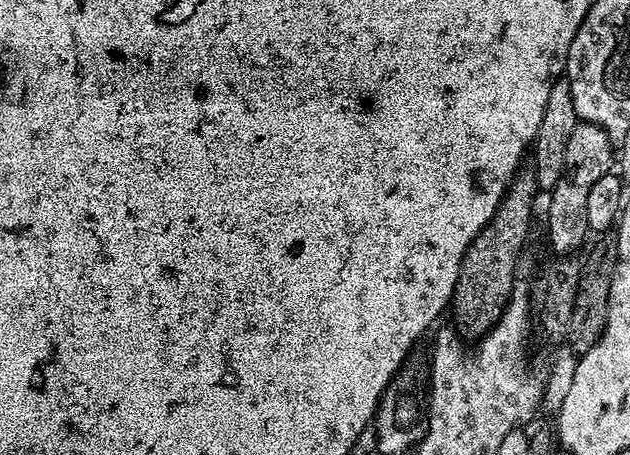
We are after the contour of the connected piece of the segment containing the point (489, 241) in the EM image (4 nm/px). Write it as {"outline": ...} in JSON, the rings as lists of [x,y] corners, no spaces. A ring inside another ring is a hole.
{"outline":[[[530,164],[521,165],[508,183],[508,191],[498,204],[496,214],[488,221],[486,228],[474,236],[460,265],[456,290],[452,293],[451,313],[456,313],[455,329],[461,339],[479,340],[502,316],[513,287],[517,285],[516,261],[528,234],[528,221],[532,218],[532,201],[538,195],[536,170]]]}

